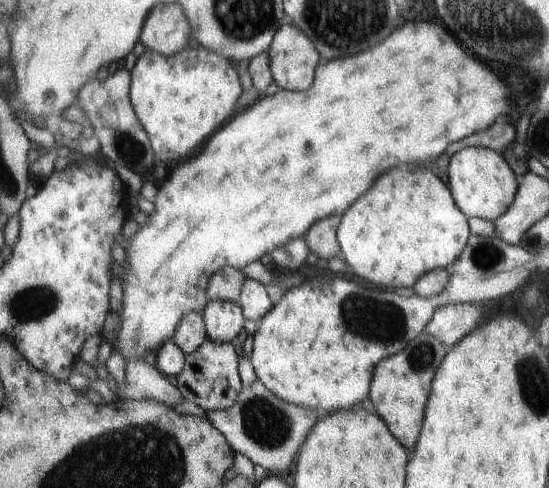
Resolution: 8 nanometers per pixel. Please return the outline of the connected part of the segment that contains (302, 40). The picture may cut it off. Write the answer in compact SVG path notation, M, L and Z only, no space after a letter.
M295 23L280 28L270 52L273 74L280 89L306 91L314 85L320 50Z

